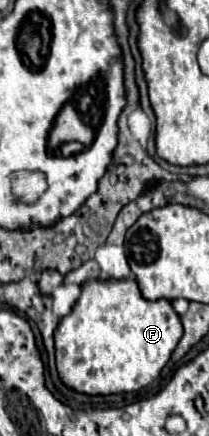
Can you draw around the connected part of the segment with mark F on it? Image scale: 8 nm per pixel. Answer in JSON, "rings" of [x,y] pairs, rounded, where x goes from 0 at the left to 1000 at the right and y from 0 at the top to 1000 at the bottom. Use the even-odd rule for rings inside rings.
{"rings":[[[431,642],[392,651],[392,674],[354,697],[344,720],[287,734],[258,775],[268,839],[316,885],[402,904],[565,904],[651,899],[756,867],[871,775],[871,743],[804,688],[689,688],[651,642]]]}

